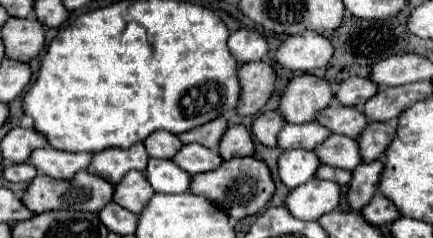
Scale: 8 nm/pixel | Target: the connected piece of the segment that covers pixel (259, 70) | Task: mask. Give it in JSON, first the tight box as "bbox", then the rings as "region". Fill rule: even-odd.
{"bbox":[237,61,277,115],"region":[[[265,61],[245,63],[239,67],[239,81],[241,81],[241,101],[237,113],[255,115],[271,99],[275,91],[277,73],[271,67],[271,63]]]}

